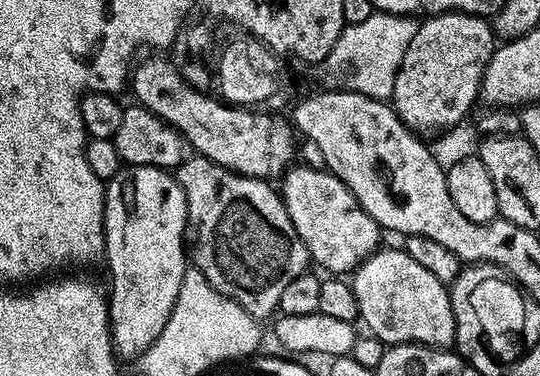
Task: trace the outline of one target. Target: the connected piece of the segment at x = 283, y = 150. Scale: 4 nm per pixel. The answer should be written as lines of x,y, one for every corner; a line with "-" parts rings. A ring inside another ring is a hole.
145,59
141,64
134,66
131,71
131,87
133,95
140,106
147,108
153,115
167,121
189,142
190,148
196,154
207,157
227,169
240,175
255,177
266,181
278,178
294,162
293,135
295,131
288,122
276,119
273,115
260,115
260,110
250,109
245,105
230,105
220,98
205,95
204,90
192,87
185,80
184,74
169,59

